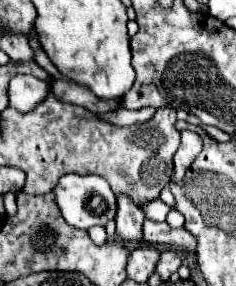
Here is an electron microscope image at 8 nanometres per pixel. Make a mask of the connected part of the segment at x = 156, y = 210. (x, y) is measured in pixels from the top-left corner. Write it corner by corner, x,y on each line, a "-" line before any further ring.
157,199
157,201
153,201
153,203
147,203
147,205
143,207
145,217
147,217
147,219
153,219
153,221
163,221
163,219
167,217
169,209
171,209
171,207
165,205
161,199

